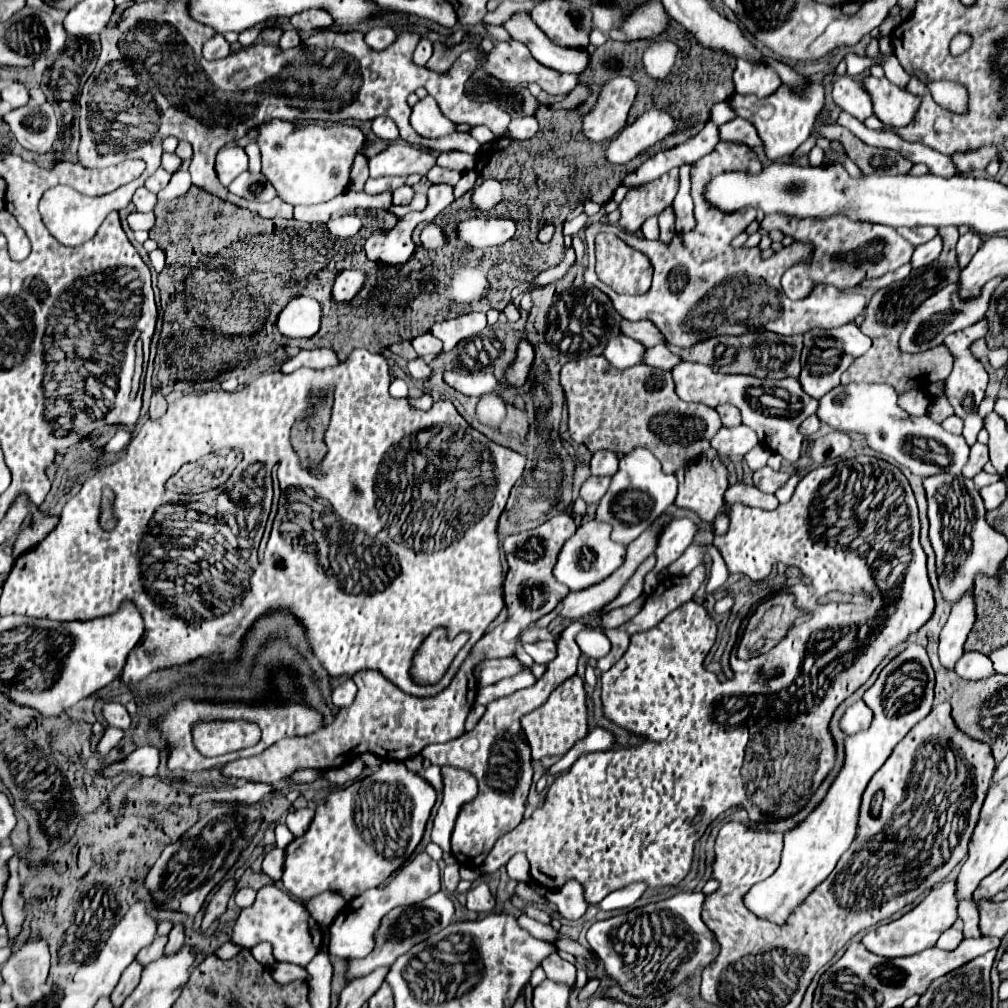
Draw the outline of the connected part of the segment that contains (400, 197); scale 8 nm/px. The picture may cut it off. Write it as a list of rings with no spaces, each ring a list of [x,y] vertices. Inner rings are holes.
[[[399,187],[399,189],[395,191],[393,205],[409,205],[411,199],[413,199],[413,189],[411,189],[411,187]]]

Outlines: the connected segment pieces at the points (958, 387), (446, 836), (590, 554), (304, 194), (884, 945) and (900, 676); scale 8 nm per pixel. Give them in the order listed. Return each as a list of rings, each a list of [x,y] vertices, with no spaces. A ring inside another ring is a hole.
[[[981,319],[981,321],[965,329],[961,329],[961,331],[955,331],[955,333],[947,335],[945,341],[943,341],[943,345],[947,345],[949,351],[951,351],[951,355],[953,355],[953,371],[951,371],[951,375],[945,381],[945,387],[947,387],[945,389],[945,397],[949,399],[951,407],[955,409],[955,415],[963,419],[964,427],[961,435],[965,437],[965,441],[967,441],[969,447],[973,447],[973,443],[977,441],[979,431],[983,427],[983,419],[977,414],[977,407],[979,407],[981,399],[985,397],[985,387],[987,387],[987,371],[979,363],[979,359],[973,357],[973,353],[969,351],[969,345],[973,345],[973,341],[979,339],[979,337],[983,337],[987,331],[988,323],[986,319]]]
[[[444,766],[441,769],[441,777],[443,777],[443,801],[433,823],[431,841],[443,849],[445,865],[451,865],[455,861],[455,857],[449,853],[451,831],[461,807],[478,793],[478,783],[468,771],[451,766]]]
[[[587,521],[563,545],[555,565],[555,577],[557,581],[565,583],[571,591],[579,591],[607,579],[623,563],[623,559],[625,559],[625,547],[611,541],[611,525],[601,521]]]
[[[271,121],[259,127],[257,145],[261,149],[261,161],[267,181],[277,191],[277,197],[289,205],[315,205],[329,201],[349,187],[351,163],[365,141],[357,127],[343,123],[305,123],[293,125],[289,121]]]
[[[947,881],[943,885],[937,885],[929,891],[929,895],[917,905],[913,907],[909,913],[905,913],[901,919],[891,921],[887,925],[879,925],[873,927],[863,939],[861,943],[865,945],[867,951],[879,955],[879,957],[909,957],[915,953],[921,953],[929,947],[933,947],[939,939],[939,935],[943,931],[947,931],[955,921],[957,921],[957,905],[959,905],[959,897],[957,897],[957,885],[955,881]]]
[[[907,641],[907,649],[899,653],[887,667],[883,667],[873,687],[863,693],[863,701],[873,711],[871,727],[867,731],[845,737],[845,763],[833,779],[827,795],[801,823],[785,831],[785,847],[779,869],[767,881],[761,881],[757,887],[753,887],[751,893],[745,897],[745,905],[755,915],[783,925],[791,911],[835,869],[839,857],[849,849],[851,841],[855,839],[859,801],[869,779],[875,771],[881,769],[901,737],[929,715],[933,705],[933,685],[935,675],[927,651],[913,641]]]

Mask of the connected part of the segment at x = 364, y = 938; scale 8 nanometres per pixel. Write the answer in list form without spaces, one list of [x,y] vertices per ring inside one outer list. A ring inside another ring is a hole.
[[[419,853],[409,863],[405,863],[401,869],[397,869],[383,887],[367,889],[367,893],[363,893],[361,897],[357,897],[355,901],[351,901],[343,907],[343,911],[335,917],[333,925],[329,927],[329,935],[331,935],[329,953],[335,957],[341,957],[341,959],[367,957],[371,953],[371,949],[375,947],[375,933],[379,929],[379,923],[391,909],[395,909],[399,905],[415,905],[439,891],[441,891],[439,865],[427,853]]]

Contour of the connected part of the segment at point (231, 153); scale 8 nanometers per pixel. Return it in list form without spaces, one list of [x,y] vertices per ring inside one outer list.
[[[223,147],[217,153],[215,171],[221,185],[229,185],[239,173],[247,171],[247,153],[241,147]]]

